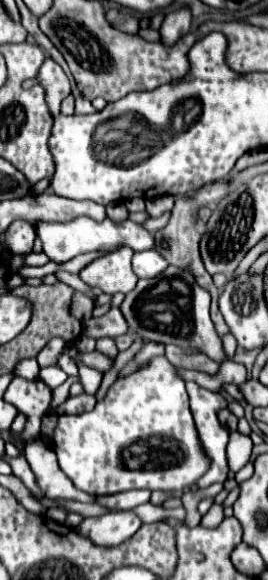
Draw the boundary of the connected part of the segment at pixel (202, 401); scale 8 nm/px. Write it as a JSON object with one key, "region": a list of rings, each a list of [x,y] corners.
{"region":[[[186,382],[186,390],[190,394],[190,410],[198,428],[198,436],[202,446],[212,460],[210,470],[198,480],[200,488],[206,488],[214,482],[224,482],[228,476],[228,460],[226,460],[226,444],[228,430],[218,422],[216,412],[226,408],[226,400],[216,394],[200,388],[196,382]]]}

